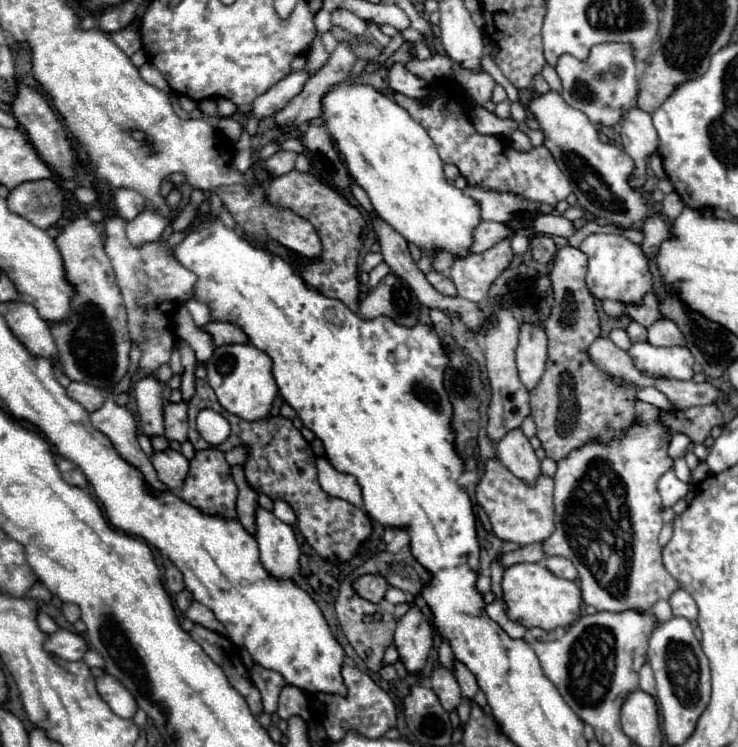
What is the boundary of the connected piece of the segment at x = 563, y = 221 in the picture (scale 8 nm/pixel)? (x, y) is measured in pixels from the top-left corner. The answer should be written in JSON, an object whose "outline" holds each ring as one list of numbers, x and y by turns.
{"outline":[[556,214,534,216,532,230,534,230,534,234,540,234,540,236,562,236,562,238,570,238,576,232,572,220,568,220,564,216,556,216]]}

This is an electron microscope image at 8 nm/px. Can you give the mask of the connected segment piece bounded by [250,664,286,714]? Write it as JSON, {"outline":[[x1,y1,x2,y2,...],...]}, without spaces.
{"outline":[[254,666,250,670,250,678,254,682,254,686,260,690,262,694,262,704,264,704,264,710,268,714,274,714,276,708,278,708,278,696,280,696,280,690,286,686,284,678,280,678,280,674,272,672,272,670,266,670,262,666]]}

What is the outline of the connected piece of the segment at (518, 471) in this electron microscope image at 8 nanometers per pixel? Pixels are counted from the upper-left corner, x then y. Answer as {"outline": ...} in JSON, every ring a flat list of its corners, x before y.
{"outline":[[512,430,512,434,506,434,496,444,496,456,502,466,506,466,516,478,526,482,528,486,534,486,538,476,542,474,534,448,530,446,522,430]]}

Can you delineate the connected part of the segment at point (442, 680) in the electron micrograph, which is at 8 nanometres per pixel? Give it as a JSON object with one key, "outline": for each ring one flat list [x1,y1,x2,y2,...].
{"outline":[[436,666,432,670,432,690,436,692,436,696,438,696,440,704,444,706,444,710,448,710,448,712,456,710,456,706,462,700,460,686,458,686,454,674,450,670,446,670,444,666]]}

